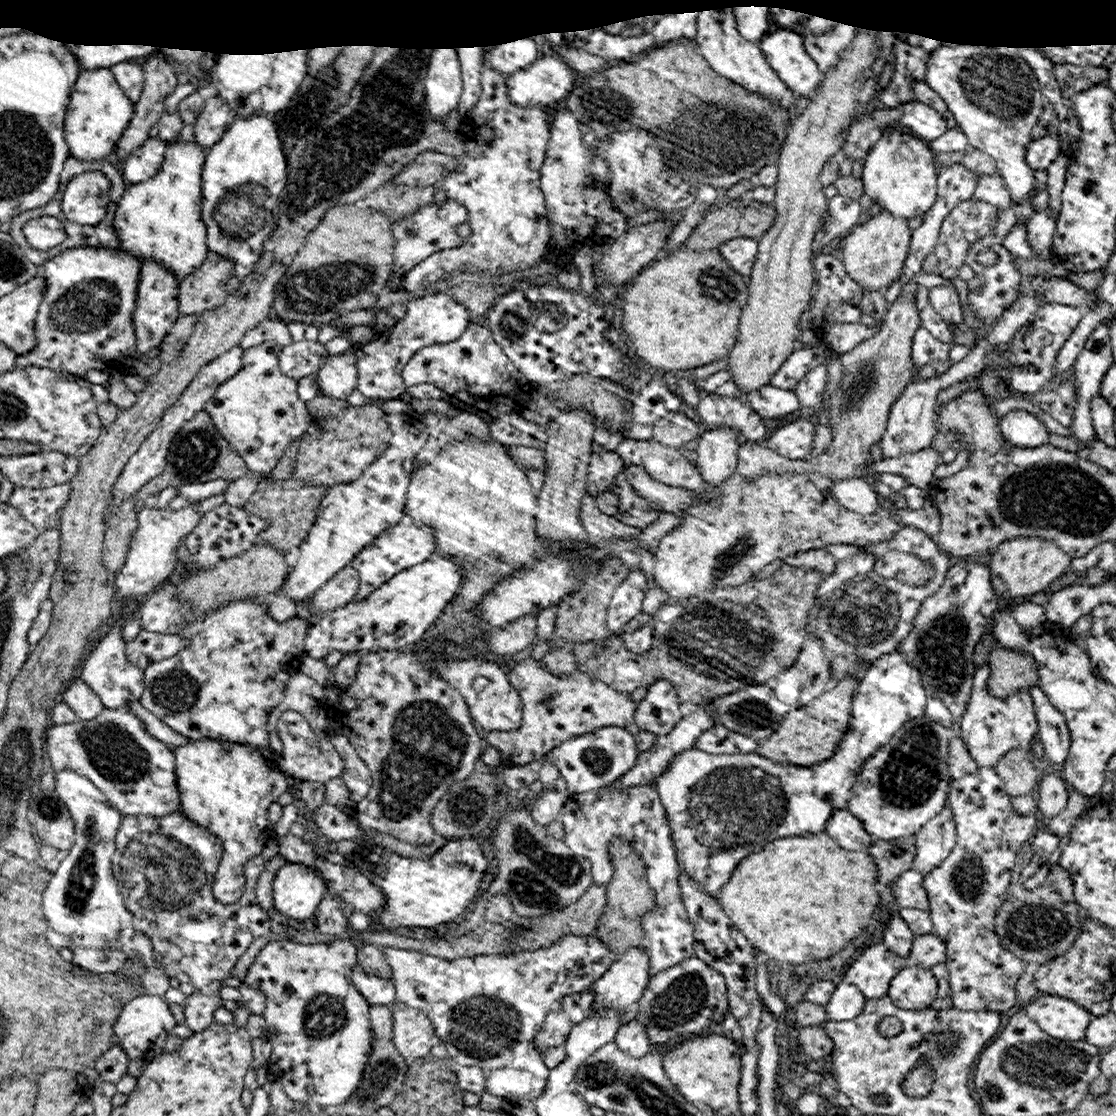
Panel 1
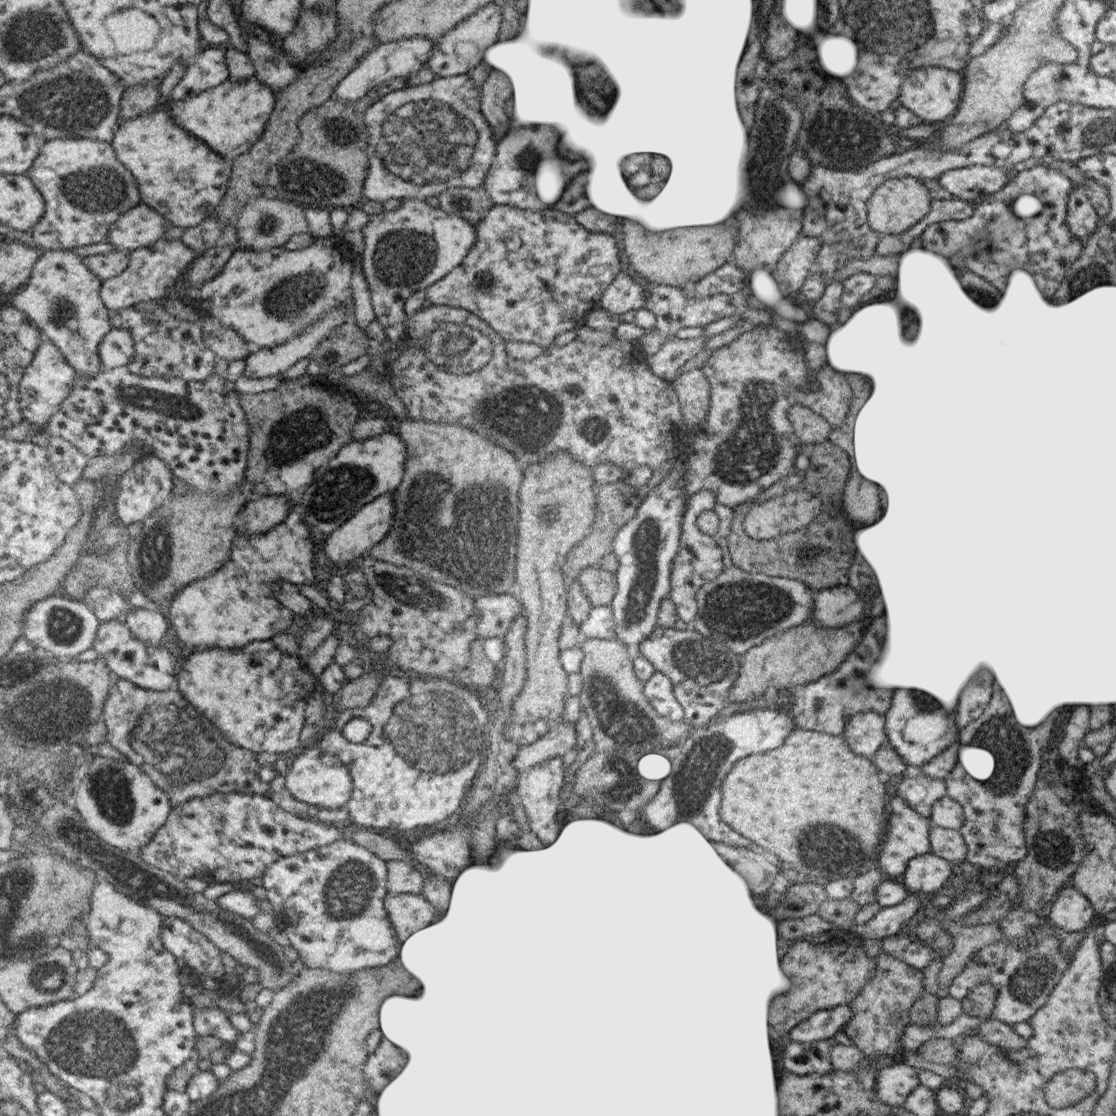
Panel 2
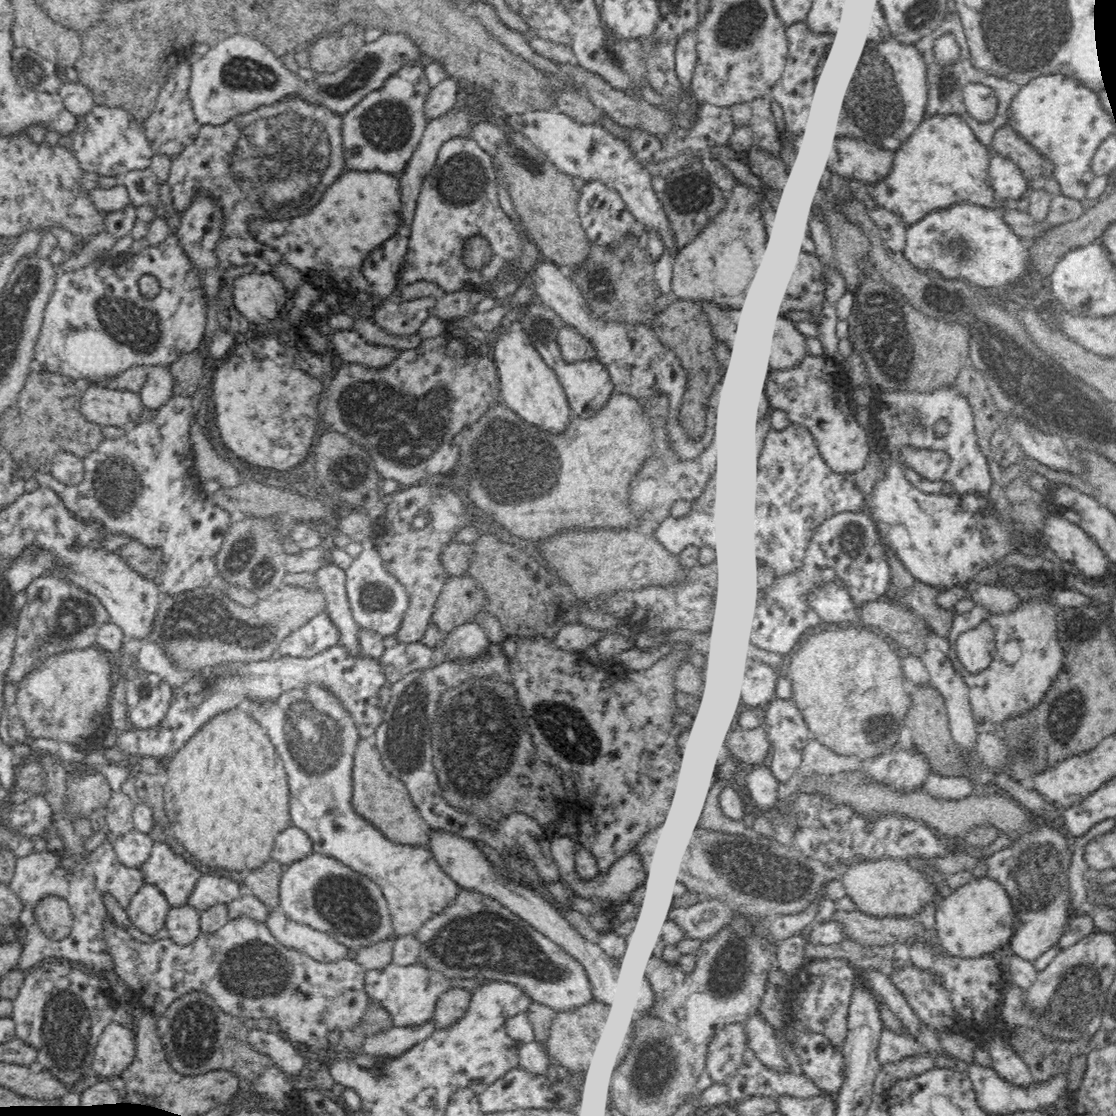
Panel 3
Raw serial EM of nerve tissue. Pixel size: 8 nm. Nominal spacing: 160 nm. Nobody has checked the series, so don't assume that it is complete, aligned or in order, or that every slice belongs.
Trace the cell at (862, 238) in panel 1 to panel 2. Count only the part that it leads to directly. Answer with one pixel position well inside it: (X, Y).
(895, 207)

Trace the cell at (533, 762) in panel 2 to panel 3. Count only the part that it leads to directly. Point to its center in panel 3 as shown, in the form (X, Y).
(331, 580)

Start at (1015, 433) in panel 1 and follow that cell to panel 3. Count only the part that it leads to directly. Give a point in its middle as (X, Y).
(724, 1053)

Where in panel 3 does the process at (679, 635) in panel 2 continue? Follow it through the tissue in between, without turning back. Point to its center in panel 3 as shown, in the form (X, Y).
(359, 684)

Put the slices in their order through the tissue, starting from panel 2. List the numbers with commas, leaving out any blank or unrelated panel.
2, 3, 1

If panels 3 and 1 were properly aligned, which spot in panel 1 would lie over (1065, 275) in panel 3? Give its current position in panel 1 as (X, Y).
(253, 109)

